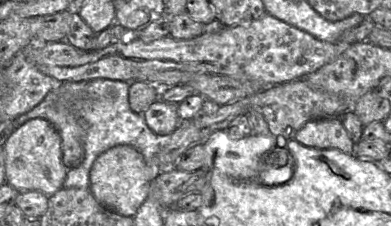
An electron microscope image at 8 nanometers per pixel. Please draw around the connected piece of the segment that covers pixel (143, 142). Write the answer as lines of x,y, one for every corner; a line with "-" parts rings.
92,79
85,81
67,81
56,84
49,95
34,109
16,118
16,127
20,127
33,118
52,120
59,102
66,99
81,98
81,116
87,123
83,141
84,157
81,163
67,169
64,187
90,188
90,172
96,159
108,149
117,145
130,145
143,156
152,181
159,174
158,153
161,136
158,136
146,123
143,113
135,113
129,106
130,83
123,80

